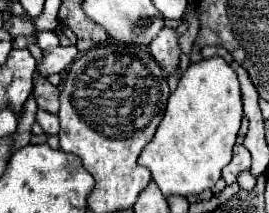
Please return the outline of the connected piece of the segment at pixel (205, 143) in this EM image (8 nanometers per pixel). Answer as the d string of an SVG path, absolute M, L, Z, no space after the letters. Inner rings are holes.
M212 57L194 63L186 69L186 73L178 81L178 89L170 95L164 119L158 125L154 139L140 153L138 165L150 169L152 181L160 187L164 197L200 195L202 191L212 189L216 185L216 181L222 177L222 169L230 163L240 121L242 121L242 99L240 83L234 69L222 57Z

